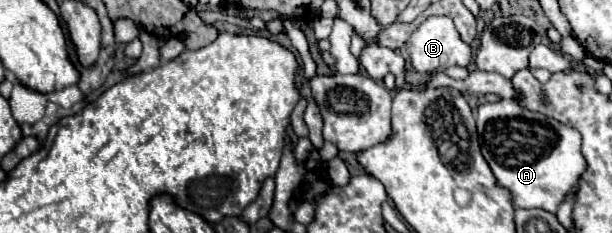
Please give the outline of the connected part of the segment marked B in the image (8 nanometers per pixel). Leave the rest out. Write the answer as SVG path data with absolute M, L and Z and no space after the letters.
M431 16L427 18L407 40L407 44L401 48L401 56L405 58L407 72L411 80L405 80L409 86L425 86L425 78L431 74L445 72L449 66L467 66L471 60L471 46L467 46L461 38L459 32L455 30L451 18L447 16Z

